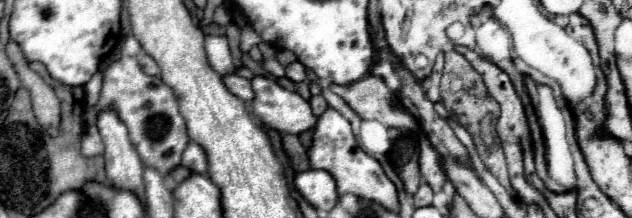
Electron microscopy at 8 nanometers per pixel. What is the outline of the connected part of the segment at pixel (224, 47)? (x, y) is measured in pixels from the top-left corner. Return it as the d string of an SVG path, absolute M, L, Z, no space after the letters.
M206 36L206 52L208 52L208 62L210 66L220 74L232 74L236 68L232 64L230 48L226 36Z

